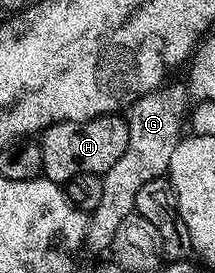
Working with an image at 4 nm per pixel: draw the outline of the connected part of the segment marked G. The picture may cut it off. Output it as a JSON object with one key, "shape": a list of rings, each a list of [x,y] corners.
{"shape":[[[166,85],[154,93],[143,95],[127,111],[129,124],[127,152],[123,152],[123,156],[119,156],[119,160],[115,160],[115,164],[111,164],[111,168],[103,176],[103,196],[99,199],[99,208],[92,210],[87,218],[84,245],[86,251],[90,250],[93,254],[101,254],[105,250],[106,253],[113,245],[115,228],[119,228],[119,224],[123,224],[123,220],[127,220],[127,216],[134,213],[135,192],[139,192],[139,188],[143,188],[143,184],[147,184],[147,180],[164,178],[169,173],[171,152],[175,152],[178,142],[183,137],[181,126],[183,130],[183,123],[187,118],[187,105],[185,106],[185,102],[187,103],[187,90],[184,85],[168,86]]]}

